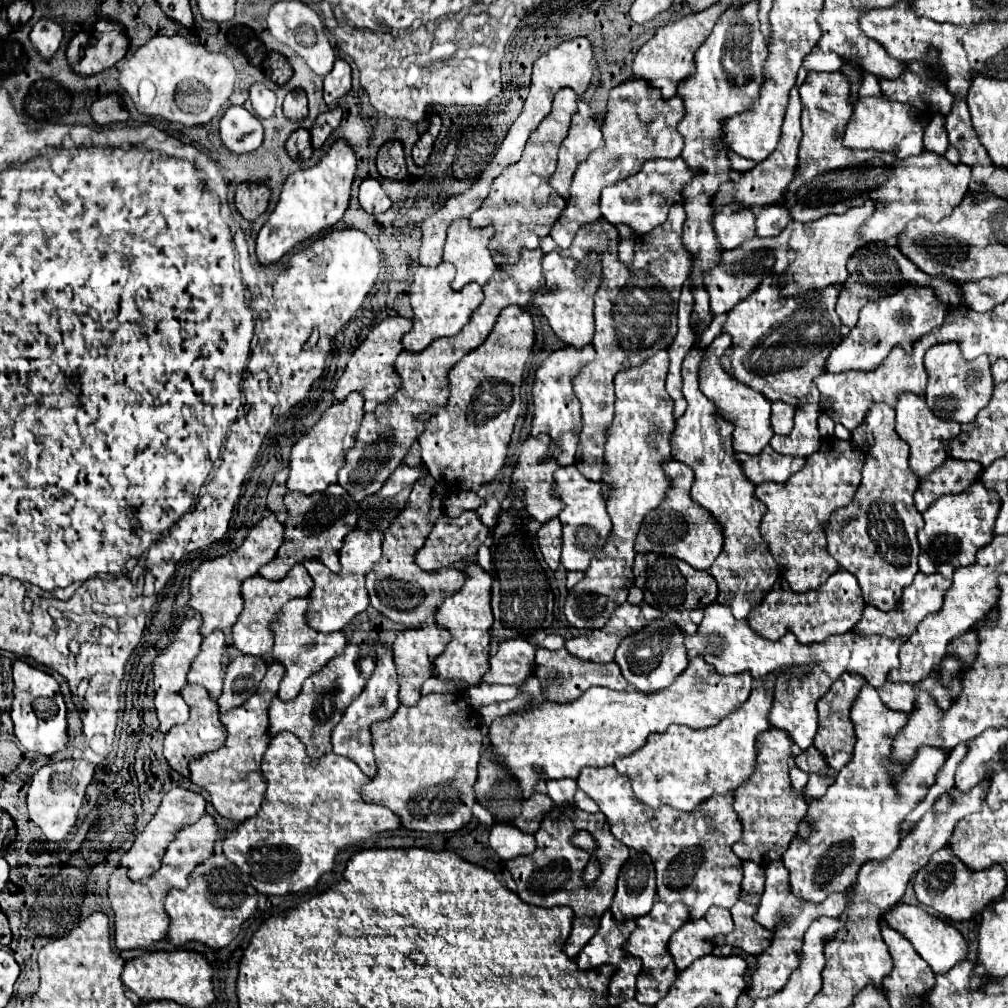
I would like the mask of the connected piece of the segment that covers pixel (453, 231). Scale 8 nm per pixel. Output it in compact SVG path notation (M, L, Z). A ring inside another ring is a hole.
M468 218L452 222L444 244L444 260L454 264L458 270L452 282L454 290L462 290L468 282L476 282L480 286L488 284L498 268L488 250L492 234L494 230L490 226L470 228Z

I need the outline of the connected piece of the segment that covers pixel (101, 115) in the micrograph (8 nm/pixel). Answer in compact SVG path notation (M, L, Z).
M110 94L90 106L90 116L98 126L108 126L114 122L124 122L128 118L128 112L120 104L120 98L116 94Z

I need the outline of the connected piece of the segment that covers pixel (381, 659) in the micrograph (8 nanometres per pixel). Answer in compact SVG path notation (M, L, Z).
M378 646L376 670L368 678L366 690L362 690L362 694L346 708L346 714L342 716L338 726L334 728L334 734L332 734L334 754L340 754L340 756L346 756L346 758L354 760L366 776L374 778L378 768L376 768L376 758L374 758L374 752L372 752L372 732L370 732L370 726L374 722L390 720L396 714L398 706L400 706L400 702L398 702L398 678L396 678L392 654L386 648Z

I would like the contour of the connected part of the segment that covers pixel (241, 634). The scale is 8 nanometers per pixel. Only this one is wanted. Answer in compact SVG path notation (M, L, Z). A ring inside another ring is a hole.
M296 562L292 566L292 570L282 580L268 580L268 578L264 578L260 574L256 574L252 578L246 578L246 582L242 582L242 596L246 598L246 606L244 606L242 614L238 616L238 622L232 626L234 646L242 654L262 656L262 654L270 652L272 646L274 646L274 632L270 630L270 624L278 618L282 606L290 598L308 596L312 588L314 588L314 582L312 582L310 574L306 572L306 568L302 566L302 562Z

